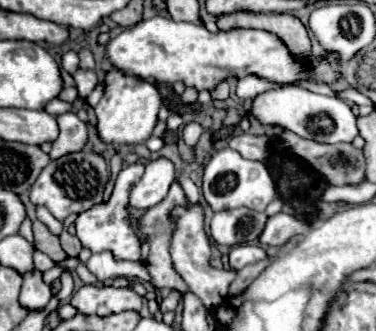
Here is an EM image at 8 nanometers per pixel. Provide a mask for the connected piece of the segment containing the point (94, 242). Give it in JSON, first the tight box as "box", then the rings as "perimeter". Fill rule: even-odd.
{"box":[76,162,144,262],"perimeter":[[[142,162],[124,166],[122,172],[120,172],[118,178],[116,178],[116,184],[114,184],[114,190],[112,190],[110,200],[104,202],[104,204],[94,206],[94,208],[88,210],[88,212],[78,214],[78,220],[76,220],[76,236],[80,238],[82,246],[90,248],[92,252],[110,250],[116,260],[134,260],[134,262],[138,262],[142,240],[140,240],[136,228],[134,228],[134,220],[132,220],[130,214],[126,212],[126,206],[128,206],[130,190],[132,190],[134,184],[142,178],[142,174],[144,174],[144,164],[142,164]]]}

